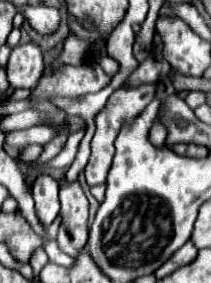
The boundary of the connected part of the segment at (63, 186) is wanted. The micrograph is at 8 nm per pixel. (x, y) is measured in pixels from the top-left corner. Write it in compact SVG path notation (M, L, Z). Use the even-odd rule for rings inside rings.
M60 181L60 205L62 225L56 239L58 247L70 257L78 257L88 243L88 199L78 181Z

